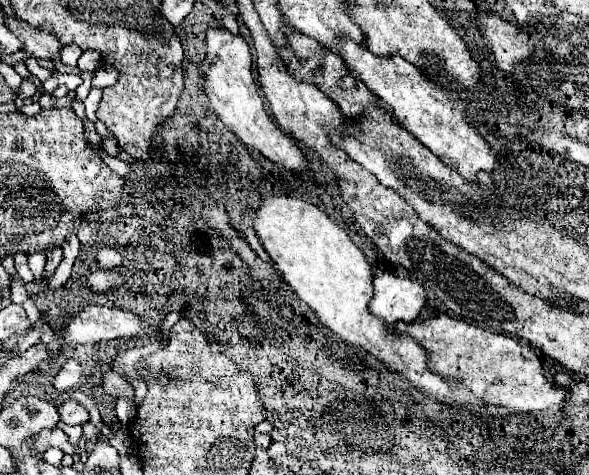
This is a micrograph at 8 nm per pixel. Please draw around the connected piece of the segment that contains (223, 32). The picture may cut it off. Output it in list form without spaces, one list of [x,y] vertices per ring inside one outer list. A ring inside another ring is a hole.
[[[210,28],[206,34],[208,56],[202,62],[202,72],[206,76],[204,90],[210,98],[210,106],[220,116],[220,120],[250,148],[260,150],[268,160],[288,168],[288,170],[302,170],[306,166],[304,152],[296,146],[296,142],[286,136],[266,114],[264,102],[254,80],[252,72],[252,54],[242,36],[230,34],[226,28]]]

